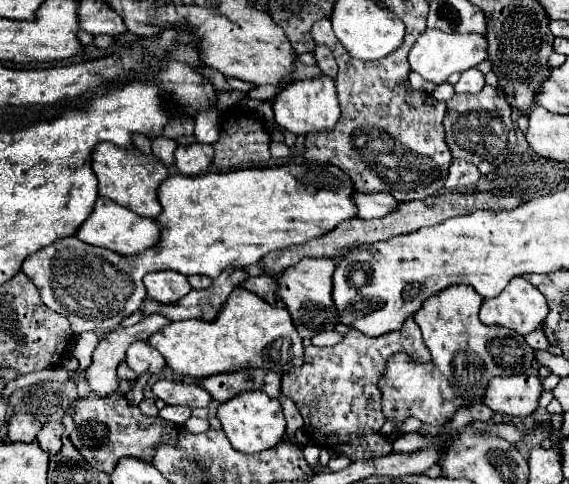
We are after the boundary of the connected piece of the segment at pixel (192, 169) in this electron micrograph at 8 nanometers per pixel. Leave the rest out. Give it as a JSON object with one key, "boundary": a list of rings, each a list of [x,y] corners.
{"boundary":[[[179,144],[175,150],[175,164],[185,176],[205,174],[213,162],[213,146],[207,144]]]}

